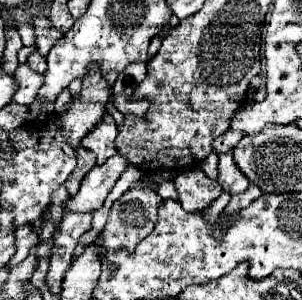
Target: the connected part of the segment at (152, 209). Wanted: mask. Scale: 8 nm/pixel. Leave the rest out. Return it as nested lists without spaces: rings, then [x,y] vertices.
[[[134,187],[130,191],[126,191],[122,195],[122,199],[116,201],[110,209],[108,223],[102,231],[102,245],[106,249],[114,249],[114,251],[124,249],[128,253],[134,253],[134,247],[152,233],[156,219],[158,219],[160,203],[162,203],[162,197],[156,191],[152,191],[150,187]]]

